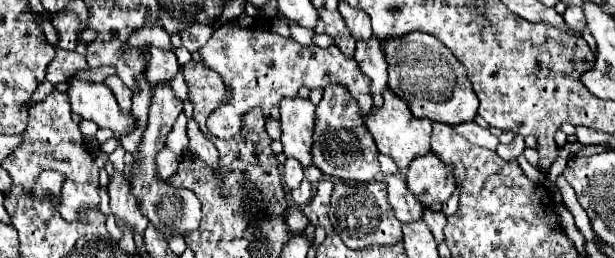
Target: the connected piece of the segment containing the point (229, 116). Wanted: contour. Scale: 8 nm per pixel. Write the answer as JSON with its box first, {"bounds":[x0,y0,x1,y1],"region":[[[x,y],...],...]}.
{"bounds":[200,22,372,140],"region":[[[228,22],[212,34],[212,38],[200,48],[200,54],[204,64],[216,70],[230,90],[230,98],[222,102],[206,120],[210,134],[222,140],[230,140],[232,136],[236,136],[236,132],[240,132],[242,120],[248,110],[260,108],[268,118],[270,110],[274,106],[280,106],[280,100],[296,96],[302,86],[314,90],[326,88],[328,84],[342,84],[356,100],[362,116],[368,116],[368,112],[372,110],[368,76],[356,64],[356,58],[346,58],[338,46],[300,46],[296,40],[284,38],[276,32],[260,28],[238,28],[234,22]]]}

